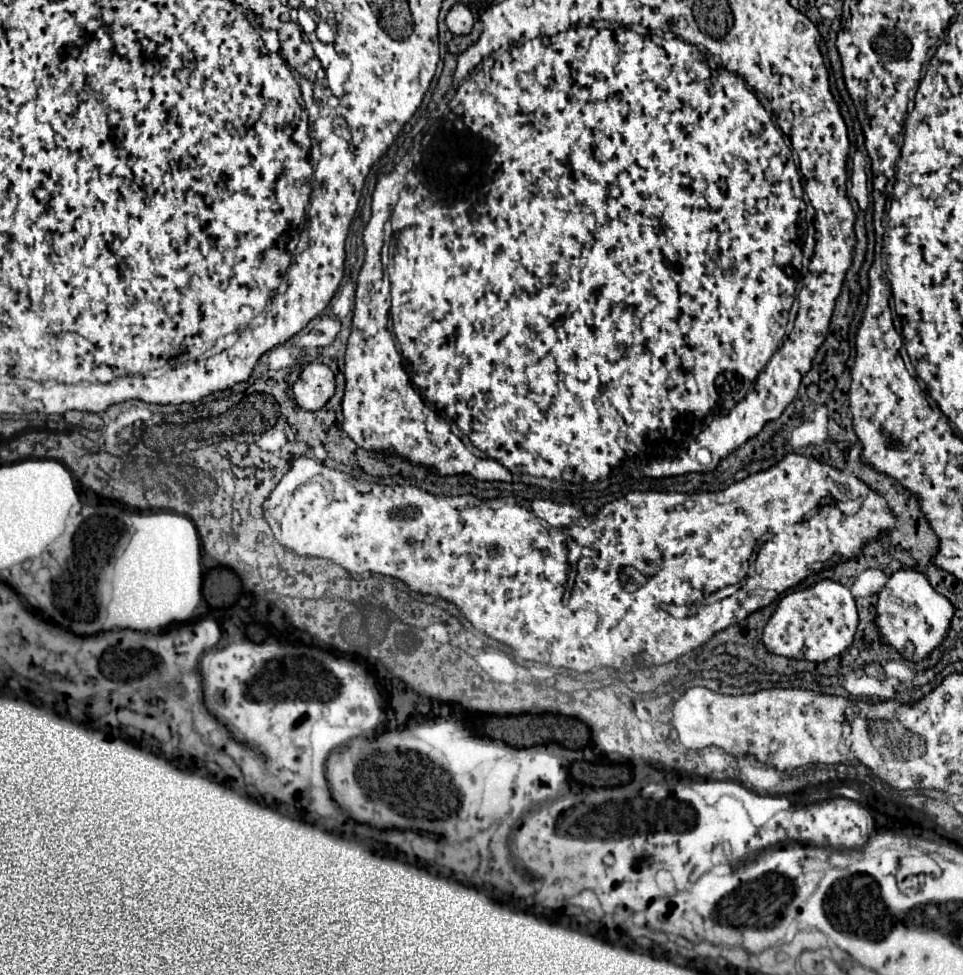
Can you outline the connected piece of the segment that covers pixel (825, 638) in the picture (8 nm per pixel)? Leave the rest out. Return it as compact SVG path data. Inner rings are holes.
M822 580L802 592L792 592L780 600L776 612L764 628L762 642L770 654L806 658L810 662L826 662L842 654L852 644L856 626L858 612L850 590L838 582ZM810 642L816 642L816 648L810 648Z

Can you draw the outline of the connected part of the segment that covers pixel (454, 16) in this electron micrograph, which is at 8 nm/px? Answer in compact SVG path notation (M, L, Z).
M454 6L446 16L446 26L454 36L466 36L472 32L472 14L466 6Z

